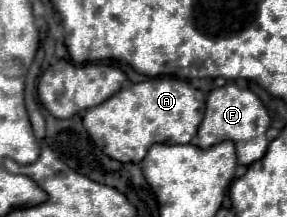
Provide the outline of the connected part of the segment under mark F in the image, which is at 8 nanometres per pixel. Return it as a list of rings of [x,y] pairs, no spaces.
[[[232,83],[212,89],[206,101],[206,113],[204,121],[198,127],[198,139],[196,145],[202,149],[212,147],[214,143],[222,141],[234,141],[236,153],[238,153],[238,163],[240,165],[252,165],[254,161],[262,159],[262,155],[268,149],[268,139],[266,131],[270,127],[270,117],[262,105],[262,101],[248,91],[248,88],[236,87]]]

